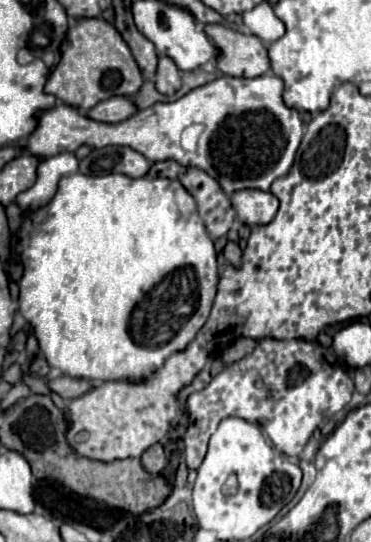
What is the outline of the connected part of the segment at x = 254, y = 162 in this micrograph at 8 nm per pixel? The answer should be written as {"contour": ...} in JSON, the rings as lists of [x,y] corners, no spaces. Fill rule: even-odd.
{"contour":[[[267,73],[267,75],[255,77],[255,79],[239,79],[239,77],[223,75],[203,87],[189,91],[187,95],[183,95],[181,99],[177,99],[173,103],[155,103],[149,109],[137,111],[129,119],[125,119],[121,123],[111,123],[111,125],[91,121],[89,117],[77,113],[75,107],[55,105],[53,109],[41,111],[37,115],[39,127],[29,135],[27,151],[37,157],[53,157],[57,153],[73,153],[81,145],[89,145],[95,149],[101,149],[107,145],[127,145],[127,147],[139,151],[141,155],[145,155],[151,163],[171,159],[171,161],[177,161],[179,165],[185,165],[185,167],[203,169],[215,181],[219,181],[219,185],[223,187],[223,191],[227,195],[241,191],[241,189],[269,191],[269,187],[275,179],[285,177],[291,171],[291,165],[295,161],[295,153],[297,153],[297,147],[299,147],[301,135],[303,135],[303,121],[301,121],[299,113],[295,109],[289,109],[283,103],[281,95],[283,95],[281,79],[275,73]],[[193,123],[203,123],[207,127],[203,133],[203,151],[187,153],[181,149],[179,137],[181,137],[181,131]]]}

